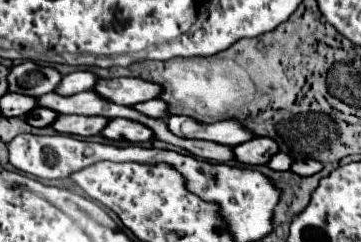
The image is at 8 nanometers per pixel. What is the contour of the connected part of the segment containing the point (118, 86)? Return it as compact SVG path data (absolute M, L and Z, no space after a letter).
M120 77L120 79L98 79L94 91L98 91L102 97L118 105L136 105L142 101L156 99L162 93L162 85L138 77Z

